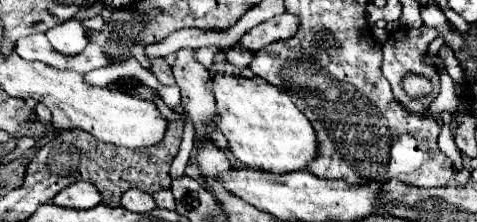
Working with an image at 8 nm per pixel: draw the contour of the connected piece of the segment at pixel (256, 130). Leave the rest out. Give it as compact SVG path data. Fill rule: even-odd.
M213 74L211 92L217 104L215 126L227 138L233 156L247 168L287 174L307 168L307 164L315 158L317 140L311 122L285 92L267 80L259 76L239 78L229 74Z

